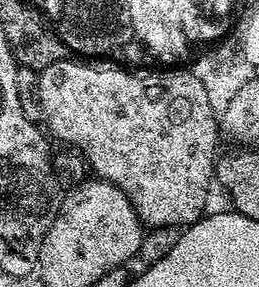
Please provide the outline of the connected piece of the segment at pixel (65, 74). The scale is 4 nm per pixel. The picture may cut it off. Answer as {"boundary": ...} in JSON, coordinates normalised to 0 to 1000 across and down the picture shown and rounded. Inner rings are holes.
{"boundary":[[[243,209],[220,216],[216,223],[185,223],[185,237],[143,247],[139,258],[139,310],[143,310],[143,341],[147,366],[158,373],[158,422],[178,425],[174,449],[185,456],[189,477],[197,484],[228,481],[228,498],[251,502],[259,512],[305,523],[317,540],[332,551],[332,575],[375,617],[394,620],[409,634],[429,634],[448,641],[448,655],[463,655],[463,669],[479,669],[479,683],[494,683],[494,697],[525,725],[533,742],[533,763],[548,770],[552,791],[579,794],[579,787],[672,787],[687,784],[687,794],[714,794],[737,787],[745,774],[761,774],[768,760],[784,756],[788,735],[799,728],[795,718],[795,686],[811,676],[811,634],[819,648],[819,624],[834,606],[834,554],[846,547],[849,519],[842,523],[842,481],[849,484],[849,411],[834,387],[819,376],[811,359],[811,338],[803,321],[788,321],[788,293],[772,293],[772,279],[737,251],[730,240],[703,244],[718,237],[548,237],[521,251],[502,237],[475,237],[456,223],[429,223],[409,209]]]}

